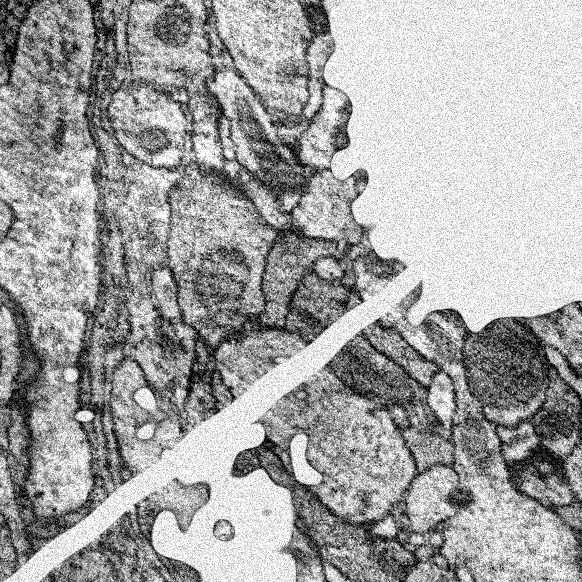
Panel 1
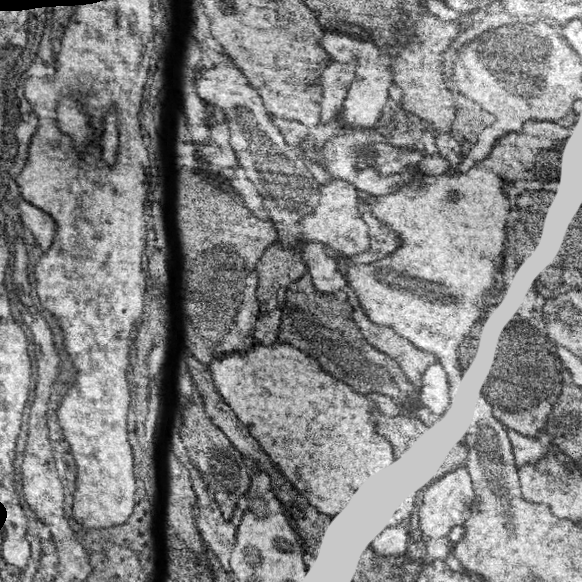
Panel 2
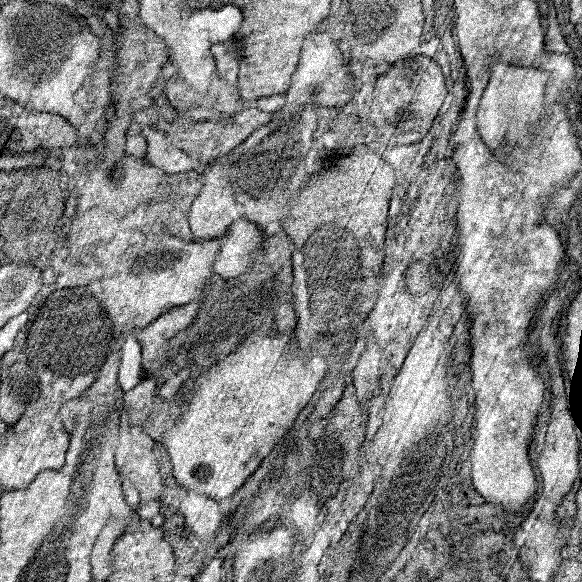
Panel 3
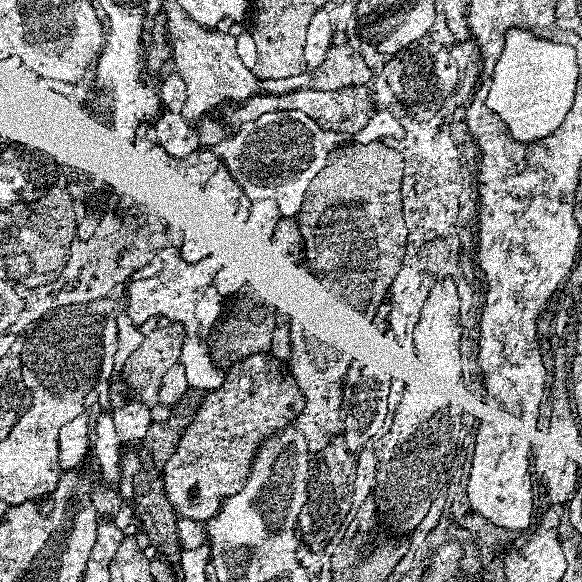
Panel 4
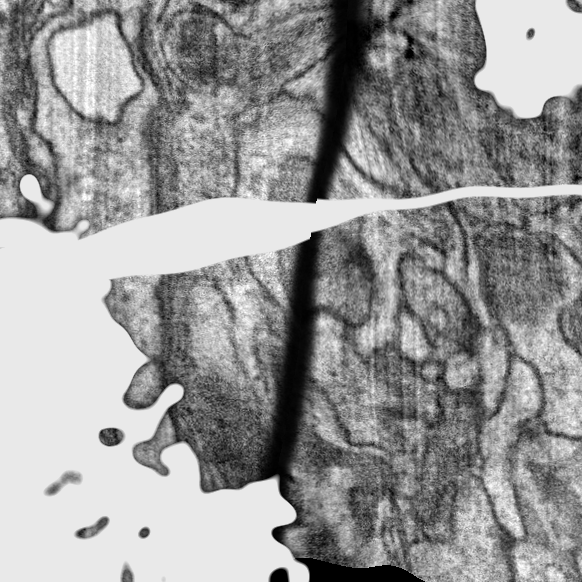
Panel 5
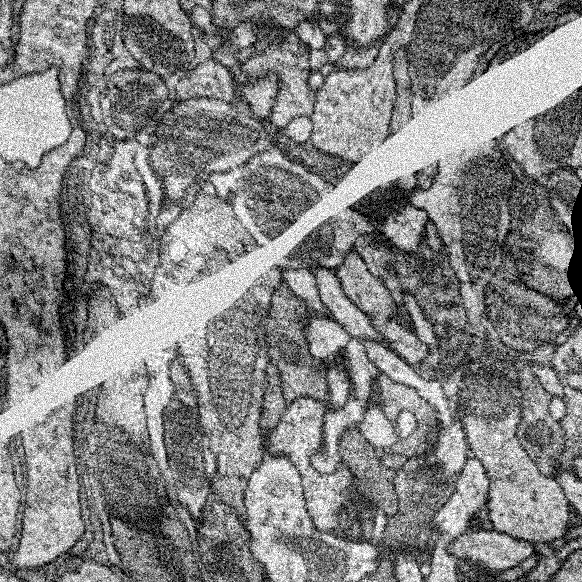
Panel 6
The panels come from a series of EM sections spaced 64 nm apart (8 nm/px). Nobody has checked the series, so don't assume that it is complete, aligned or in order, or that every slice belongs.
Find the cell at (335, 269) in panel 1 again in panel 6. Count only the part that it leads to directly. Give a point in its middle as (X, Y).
(303, 282)

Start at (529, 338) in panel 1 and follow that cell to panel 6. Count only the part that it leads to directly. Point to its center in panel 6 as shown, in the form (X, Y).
(522, 503)

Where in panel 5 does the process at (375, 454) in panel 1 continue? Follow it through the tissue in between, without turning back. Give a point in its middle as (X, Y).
(319, 354)

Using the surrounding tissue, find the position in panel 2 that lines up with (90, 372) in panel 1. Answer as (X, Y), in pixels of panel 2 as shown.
(137, 381)

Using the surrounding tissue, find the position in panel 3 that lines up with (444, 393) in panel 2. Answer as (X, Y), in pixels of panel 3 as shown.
(122, 369)

